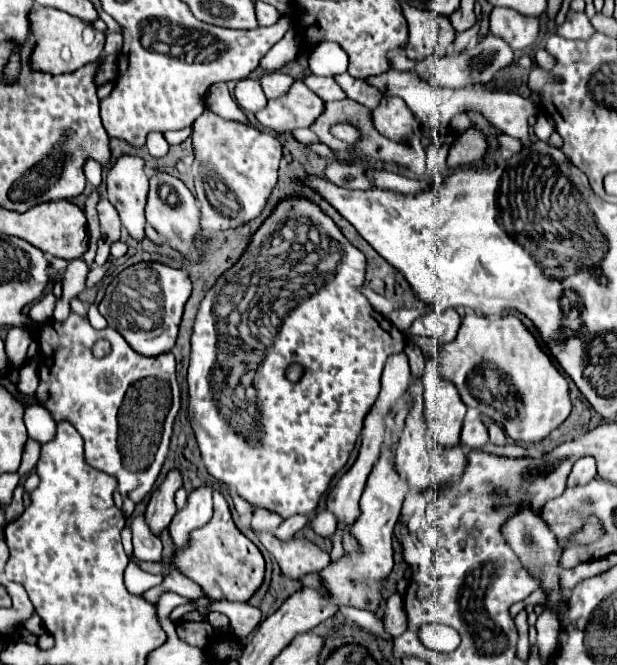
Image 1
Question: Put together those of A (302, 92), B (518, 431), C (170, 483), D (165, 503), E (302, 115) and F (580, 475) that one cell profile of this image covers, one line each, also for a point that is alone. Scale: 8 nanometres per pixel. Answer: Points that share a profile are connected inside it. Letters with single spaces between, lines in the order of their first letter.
A E
B
C D
F

